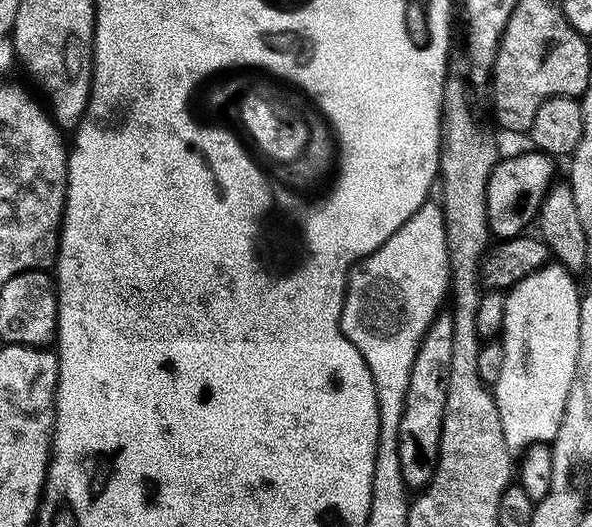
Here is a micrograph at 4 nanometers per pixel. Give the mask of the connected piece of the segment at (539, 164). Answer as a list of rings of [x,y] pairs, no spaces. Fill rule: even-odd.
[[[527,149],[524,155],[512,159],[500,158],[487,186],[487,221],[492,236],[500,240],[522,236],[528,229],[527,222],[536,218],[539,206],[553,186],[556,160],[543,151]]]

